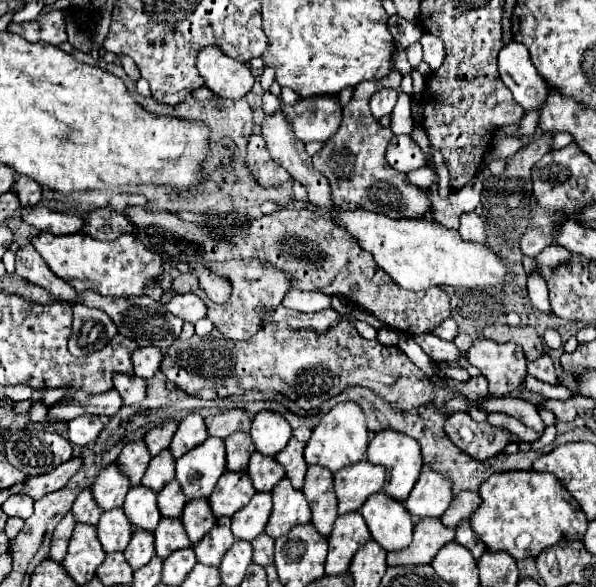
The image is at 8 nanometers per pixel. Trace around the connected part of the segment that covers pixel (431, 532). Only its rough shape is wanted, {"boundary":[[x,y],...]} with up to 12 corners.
{"boundary":[[418,518],[410,546],[388,552],[388,564],[432,562],[456,530],[440,518]]}

